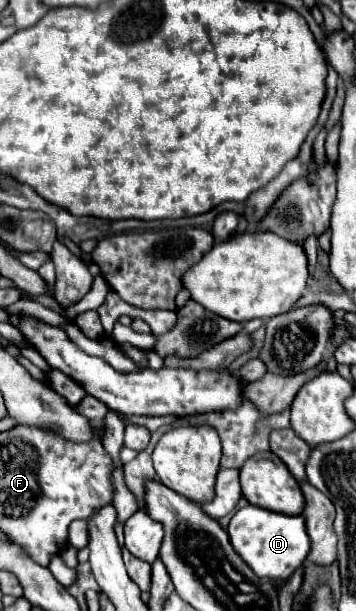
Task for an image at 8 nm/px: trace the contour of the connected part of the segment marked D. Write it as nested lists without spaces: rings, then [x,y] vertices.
[[[250,504],[232,516],[228,524],[228,536],[236,554],[254,570],[254,574],[270,580],[288,580],[290,574],[302,566],[310,550],[302,514],[286,516]]]

